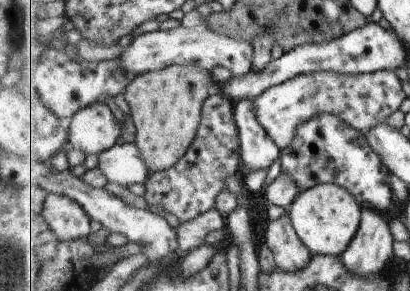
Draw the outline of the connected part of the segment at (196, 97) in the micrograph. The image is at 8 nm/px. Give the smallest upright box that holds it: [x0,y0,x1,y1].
[124,63,215,172]

